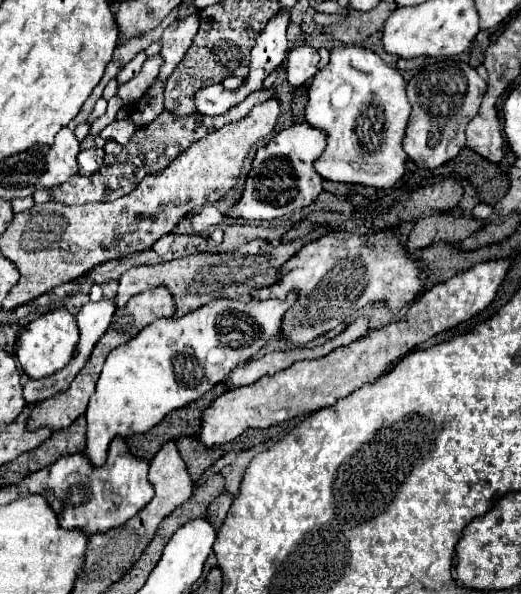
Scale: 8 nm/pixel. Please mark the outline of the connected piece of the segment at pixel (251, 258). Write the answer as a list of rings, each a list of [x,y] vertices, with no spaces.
[[[319,226],[315,228],[311,234],[305,234],[303,238],[291,240],[287,244],[277,244],[273,246],[269,240],[257,238],[251,242],[241,244],[235,252],[221,252],[221,254],[211,254],[211,252],[197,252],[197,254],[189,254],[183,256],[179,260],[171,260],[171,262],[161,262],[155,266],[133,266],[131,270],[127,270],[121,278],[119,278],[119,290],[117,290],[117,306],[125,306],[127,300],[139,292],[145,292],[149,288],[155,286],[169,286],[169,290],[173,290],[173,296],[177,298],[177,312],[175,316],[183,316],[187,312],[197,310],[199,306],[203,306],[205,302],[209,302],[211,298],[245,298],[249,292],[253,292],[255,288],[265,288],[265,286],[273,286],[273,282],[279,280],[281,274],[281,266],[291,260],[297,250],[301,250],[301,246],[315,238],[319,232],[329,232],[327,226]]]

